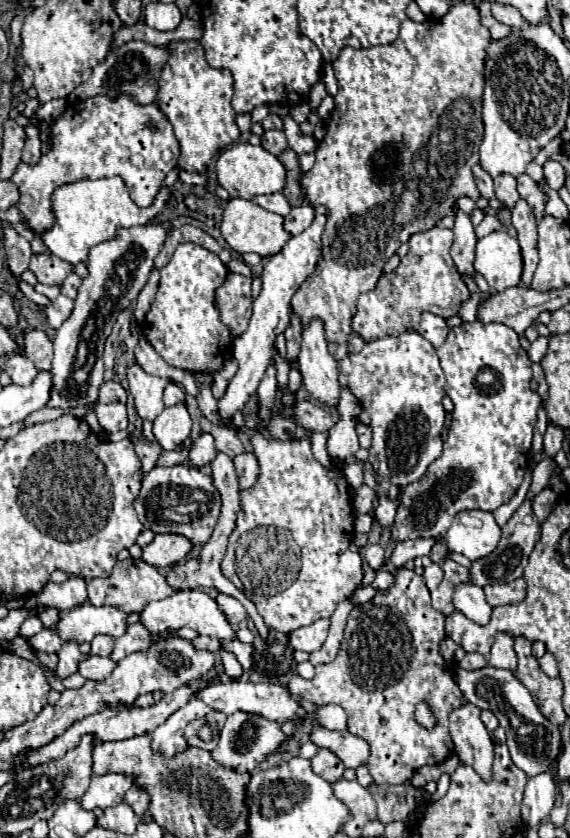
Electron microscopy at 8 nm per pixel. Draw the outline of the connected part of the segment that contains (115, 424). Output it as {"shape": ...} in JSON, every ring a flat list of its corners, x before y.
{"shape":[[99,403,95,413,97,413,101,427,107,433,117,433,121,429,127,429,127,411,123,403,109,403,109,405]]}

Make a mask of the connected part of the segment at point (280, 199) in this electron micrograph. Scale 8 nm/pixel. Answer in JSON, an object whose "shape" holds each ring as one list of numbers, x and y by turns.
{"shape":[[283,193,257,195,257,197,253,197,251,201,253,201,253,203,257,203,257,205,261,205,261,207,263,207,263,209,267,209,267,211,273,211,273,213,281,215,281,217,285,217,285,215,291,211,291,207,289,207,287,199,283,197]]}

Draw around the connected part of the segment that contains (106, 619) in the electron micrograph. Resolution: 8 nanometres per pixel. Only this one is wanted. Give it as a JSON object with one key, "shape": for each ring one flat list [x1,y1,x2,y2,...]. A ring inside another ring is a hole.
{"shape":[[89,601,83,605,73,607,71,611,61,613,59,623,53,627,53,631,63,641,75,641,75,643,89,643,95,635,111,635,119,637,125,633,125,613,115,607,95,607]]}

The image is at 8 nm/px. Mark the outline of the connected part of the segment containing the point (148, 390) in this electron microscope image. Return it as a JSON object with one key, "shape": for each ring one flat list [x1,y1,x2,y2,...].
{"shape":[[131,363,127,367,127,383,139,417,153,421,163,411,163,391,169,381,145,373,139,363]]}

